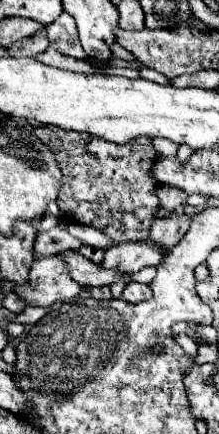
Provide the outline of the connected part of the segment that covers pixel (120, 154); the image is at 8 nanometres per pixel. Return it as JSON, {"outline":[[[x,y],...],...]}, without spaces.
{"outline":[[[41,126],[35,130],[35,134],[51,150],[55,150],[55,160],[59,162],[63,174],[57,206],[61,208],[65,220],[93,226],[117,242],[149,238],[153,212],[159,206],[159,184],[151,176],[157,152],[149,140],[137,138],[131,146],[115,146],[111,142],[103,142],[103,138],[65,132],[55,126]]]}

